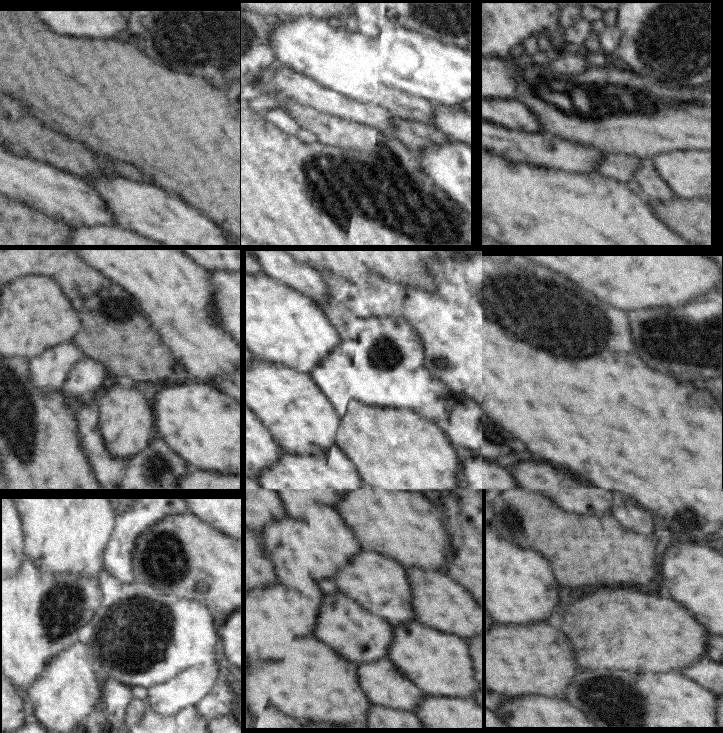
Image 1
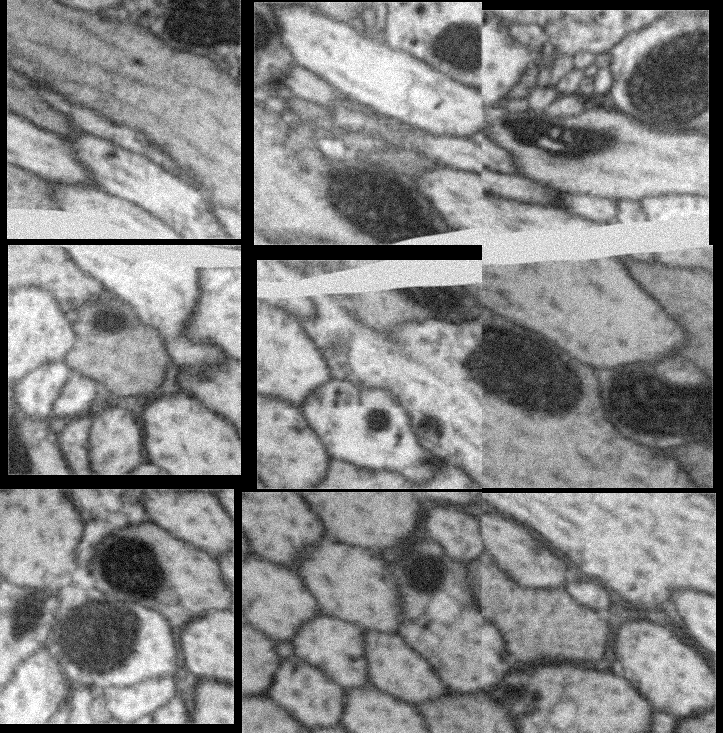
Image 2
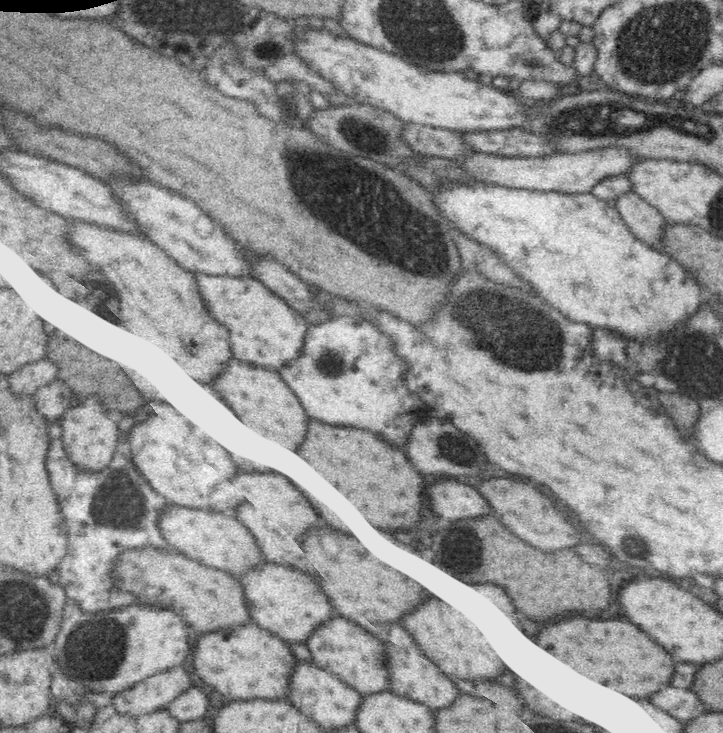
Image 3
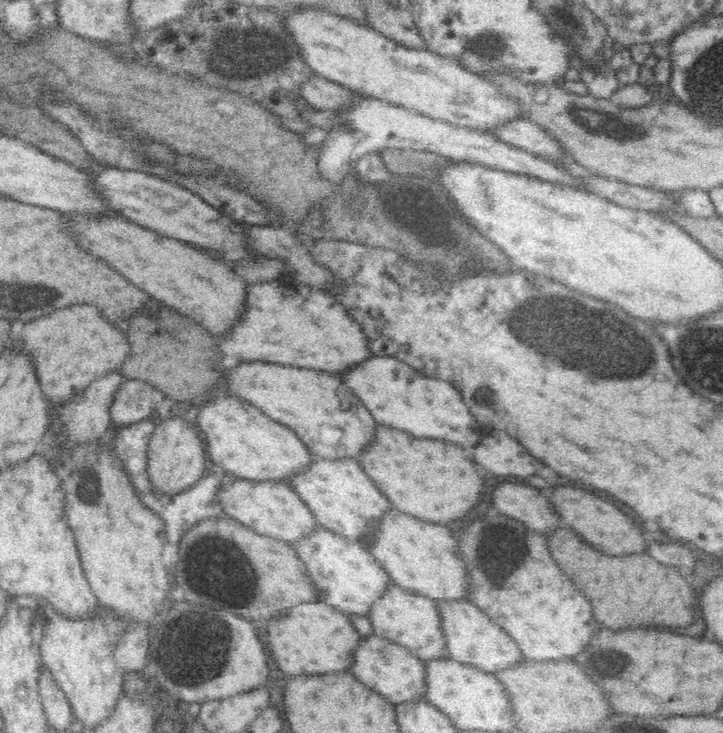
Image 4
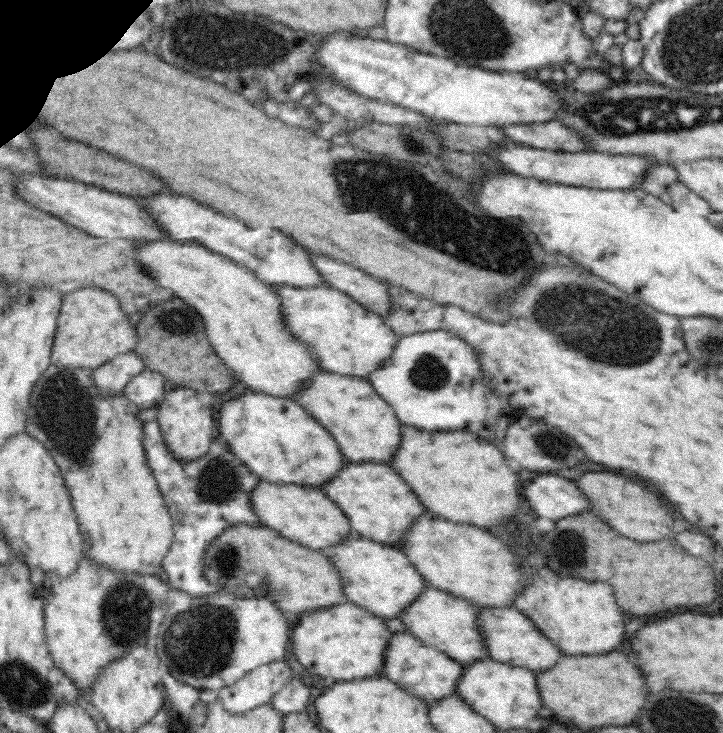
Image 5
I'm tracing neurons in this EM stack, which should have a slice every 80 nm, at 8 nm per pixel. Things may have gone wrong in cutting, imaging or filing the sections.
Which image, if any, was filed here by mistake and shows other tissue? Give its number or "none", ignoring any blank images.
none

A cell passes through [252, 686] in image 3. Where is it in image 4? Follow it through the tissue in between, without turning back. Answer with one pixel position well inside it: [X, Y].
[313, 639]

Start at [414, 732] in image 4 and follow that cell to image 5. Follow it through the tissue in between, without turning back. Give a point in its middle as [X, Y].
[454, 718]

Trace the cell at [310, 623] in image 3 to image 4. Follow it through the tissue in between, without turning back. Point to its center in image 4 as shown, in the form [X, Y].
[351, 579]

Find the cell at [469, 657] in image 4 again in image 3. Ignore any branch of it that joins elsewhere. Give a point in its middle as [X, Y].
[415, 673]

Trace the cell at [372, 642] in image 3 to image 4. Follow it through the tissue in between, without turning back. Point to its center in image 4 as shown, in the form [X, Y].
[416, 622]

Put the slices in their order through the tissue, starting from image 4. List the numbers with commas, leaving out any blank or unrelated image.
4, 2, 1, 5, 3

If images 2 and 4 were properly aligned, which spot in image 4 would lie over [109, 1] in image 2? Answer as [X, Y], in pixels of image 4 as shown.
[148, 39]

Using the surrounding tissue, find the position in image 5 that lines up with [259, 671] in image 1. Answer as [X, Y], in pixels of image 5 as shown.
[323, 687]

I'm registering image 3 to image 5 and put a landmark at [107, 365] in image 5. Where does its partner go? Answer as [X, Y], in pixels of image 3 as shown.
[12, 377]

